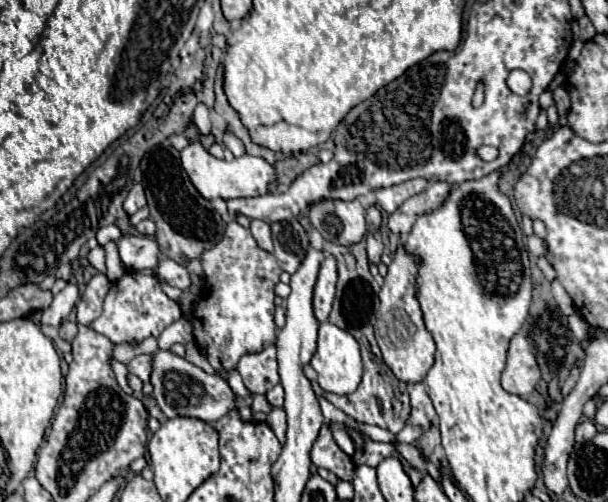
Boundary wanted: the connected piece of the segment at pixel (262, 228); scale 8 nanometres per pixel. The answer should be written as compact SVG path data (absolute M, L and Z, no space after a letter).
M251 220L251 234L257 240L261 250L273 252L273 242L271 242L271 228L263 220Z

